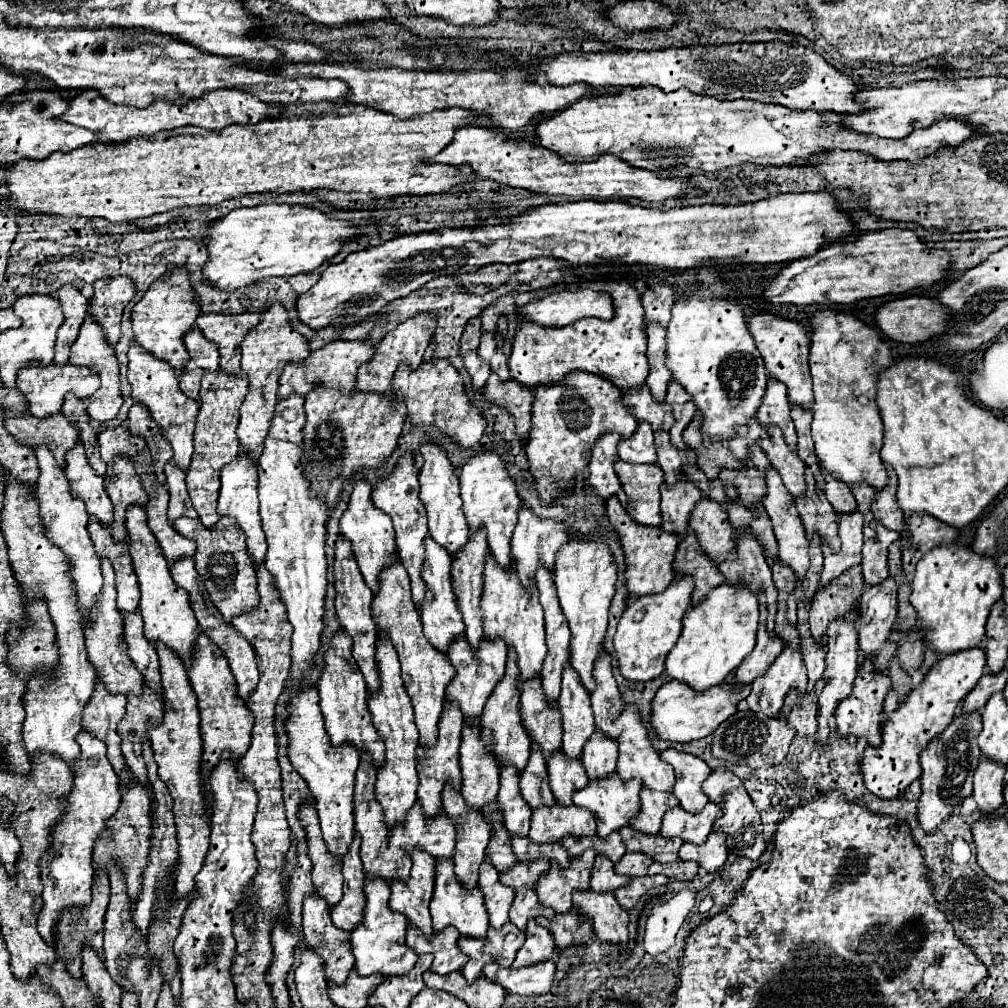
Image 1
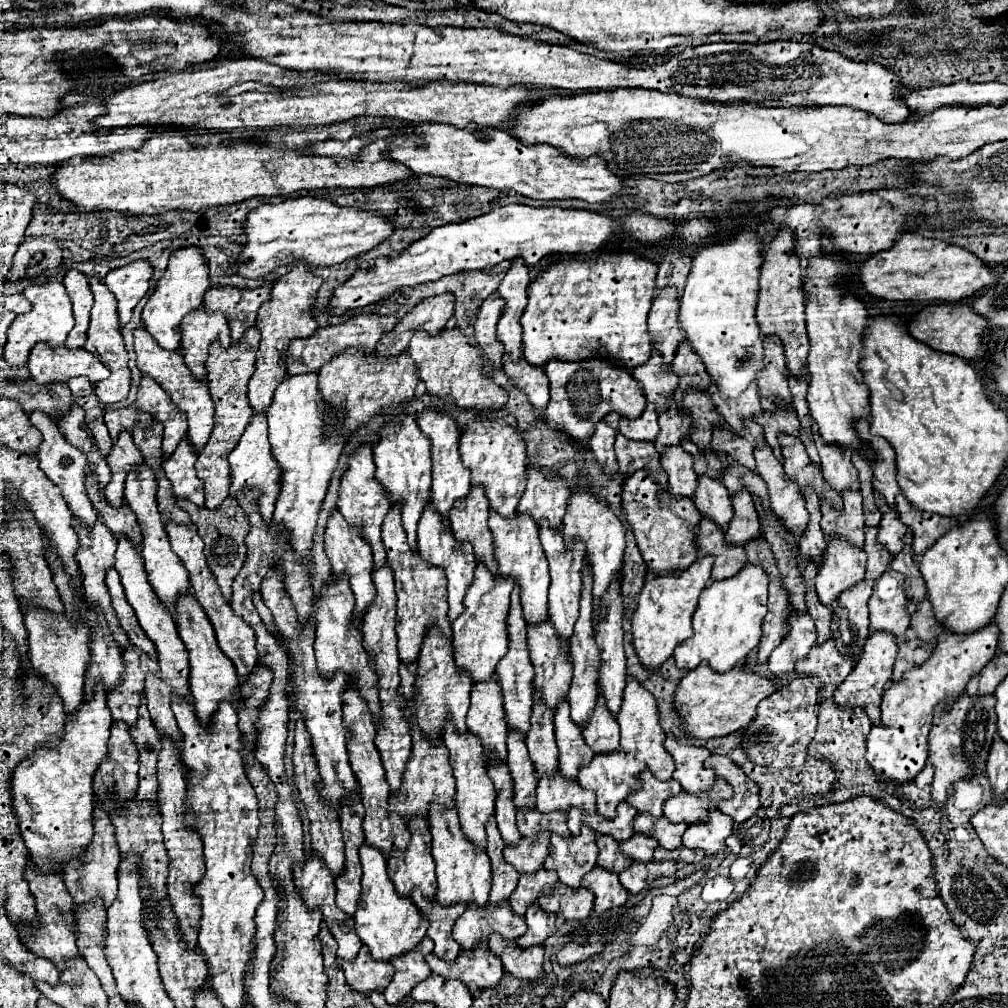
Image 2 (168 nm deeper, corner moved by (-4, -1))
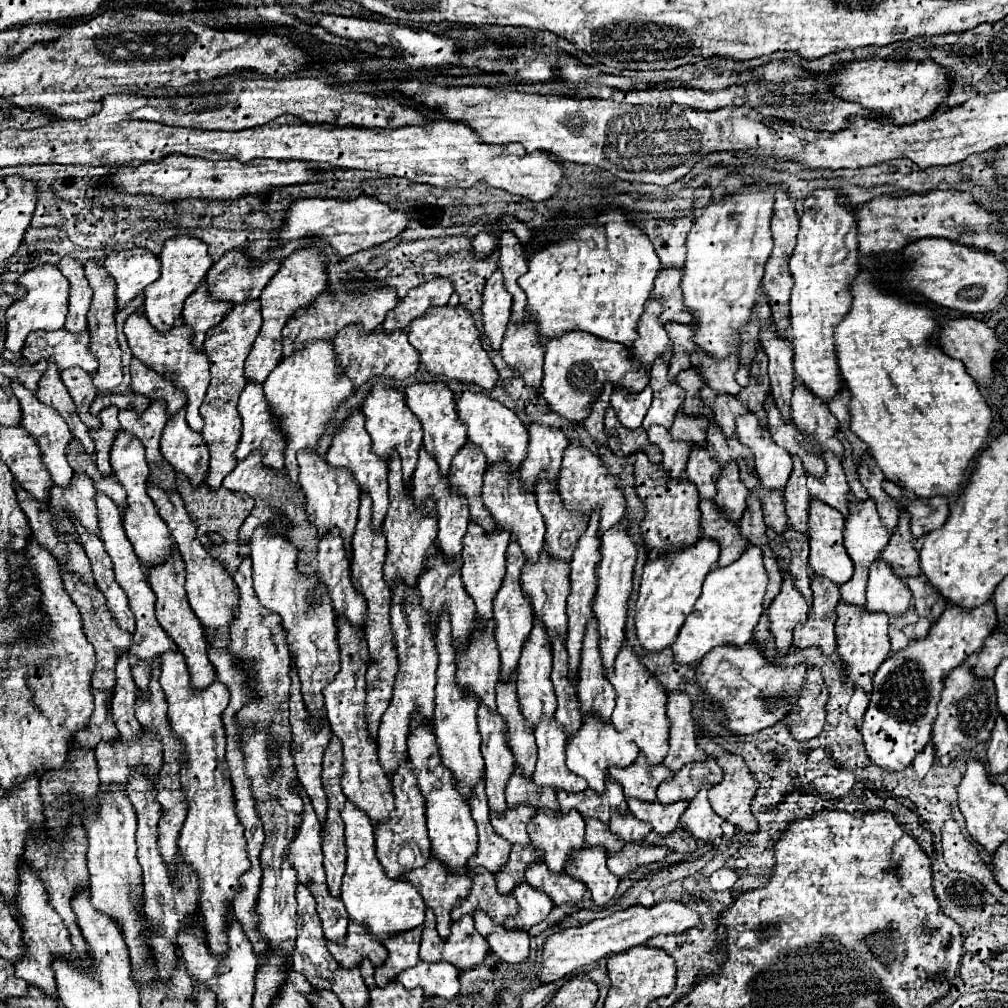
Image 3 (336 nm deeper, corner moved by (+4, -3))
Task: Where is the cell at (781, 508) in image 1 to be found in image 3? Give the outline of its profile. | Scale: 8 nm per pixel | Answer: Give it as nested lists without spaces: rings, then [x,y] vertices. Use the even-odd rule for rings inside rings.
[[[754,413],[736,419],[736,435],[742,445],[752,451],[760,483],[770,491],[784,491],[792,473],[792,457],[786,449],[770,441],[770,433],[760,427]]]

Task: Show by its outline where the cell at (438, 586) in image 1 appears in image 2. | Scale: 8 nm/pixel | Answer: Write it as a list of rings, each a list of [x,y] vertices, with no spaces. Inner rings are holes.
[[[424,507],[424,515],[420,517],[420,523],[418,523],[418,551],[424,561],[430,561],[432,565],[438,565],[446,571],[448,605],[450,605],[448,617],[450,621],[454,621],[464,611],[462,601],[472,583],[474,569],[476,569],[476,557],[472,555],[472,547],[468,547],[468,543],[456,543],[456,539],[452,539],[452,529],[444,527],[444,519],[436,519],[436,511],[432,511],[432,507]]]

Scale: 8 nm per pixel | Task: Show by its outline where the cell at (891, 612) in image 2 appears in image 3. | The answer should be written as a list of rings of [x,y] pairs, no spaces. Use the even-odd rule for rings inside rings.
[[[876,561],[870,567],[866,587],[866,609],[872,613],[886,613],[888,617],[902,617],[910,607],[912,593],[904,581],[896,579],[892,569],[884,561]]]

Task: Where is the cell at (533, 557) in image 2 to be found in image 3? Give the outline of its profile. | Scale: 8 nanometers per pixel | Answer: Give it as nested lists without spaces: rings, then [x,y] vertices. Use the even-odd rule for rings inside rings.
[[[488,469],[484,475],[484,487],[482,487],[482,501],[488,513],[494,519],[494,525],[502,531],[508,531],[518,545],[522,547],[526,563],[534,563],[540,557],[540,551],[544,547],[544,519],[540,517],[540,511],[536,509],[536,497],[534,493],[524,493],[520,485],[516,485],[518,473],[508,477],[504,469]],[[508,481],[508,485],[504,485]]]

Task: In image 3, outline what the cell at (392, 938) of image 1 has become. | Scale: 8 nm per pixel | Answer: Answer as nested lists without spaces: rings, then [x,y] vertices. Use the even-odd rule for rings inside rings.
[[[350,801],[342,809],[342,819],[346,825],[348,861],[346,861],[346,873],[342,879],[340,899],[346,905],[348,917],[354,923],[366,927],[370,937],[380,943],[384,943],[390,937],[402,935],[418,925],[424,925],[426,905],[424,905],[420,893],[412,885],[408,885],[408,881],[404,881],[404,879],[386,877],[382,865],[378,863],[370,819],[360,809],[356,809]]]

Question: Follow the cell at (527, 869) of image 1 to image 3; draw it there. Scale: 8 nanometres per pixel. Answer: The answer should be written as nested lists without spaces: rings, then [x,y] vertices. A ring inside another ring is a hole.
[[[520,805],[520,809],[506,809],[504,817],[492,817],[492,827],[500,837],[510,841],[512,845],[528,847],[530,837],[526,827],[528,821],[534,817],[534,813],[536,811],[528,809],[528,805]]]

